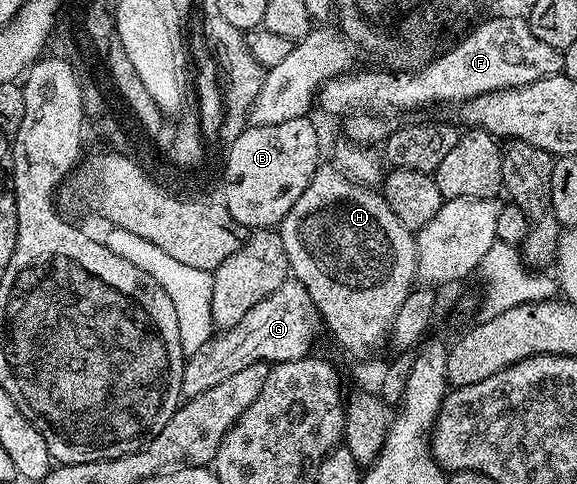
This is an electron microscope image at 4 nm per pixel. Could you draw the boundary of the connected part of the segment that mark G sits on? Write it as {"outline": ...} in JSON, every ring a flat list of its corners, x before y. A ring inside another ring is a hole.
{"outline":[[289,278,274,290,274,294,262,298,258,306,246,310,246,318,242,318,242,322,213,335,207,344,185,359,182,393,188,398,202,394,210,390,210,386,218,386,218,382,230,378,230,374,238,374,238,370,246,370,246,366,251,364,281,364,307,356,313,351,312,343,321,330,320,314,306,286,302,286,298,279]]}

